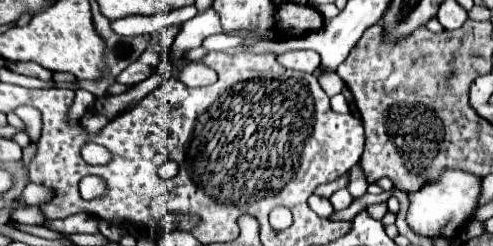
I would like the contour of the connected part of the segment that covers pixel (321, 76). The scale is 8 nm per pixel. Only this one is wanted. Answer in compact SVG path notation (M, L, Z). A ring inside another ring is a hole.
M322 71L322 73L316 73L316 77L318 77L322 89L324 89L328 95L336 95L342 91L344 82L336 73L332 73L332 71Z

